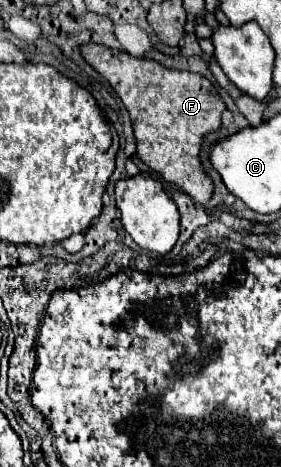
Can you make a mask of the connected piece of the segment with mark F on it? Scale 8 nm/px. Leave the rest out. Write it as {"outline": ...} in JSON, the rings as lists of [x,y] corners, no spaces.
{"outline":[[[97,43],[83,45],[81,53],[87,63],[109,81],[127,107],[137,139],[137,157],[165,181],[177,185],[197,203],[205,205],[215,185],[201,165],[199,153],[205,135],[219,131],[221,113],[225,111],[225,103],[215,85],[197,73],[167,69],[153,59],[137,59],[125,51]]]}

